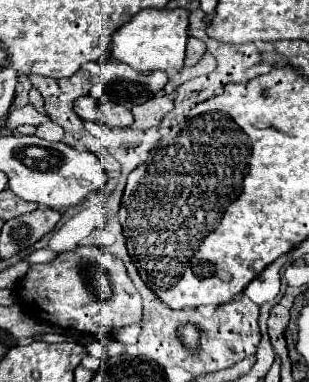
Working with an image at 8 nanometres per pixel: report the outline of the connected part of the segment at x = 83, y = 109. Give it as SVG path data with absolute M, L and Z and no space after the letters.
M84 95L84 97L78 97L78 99L76 99L74 111L76 111L82 119L88 119L88 121L100 123L100 121L98 121L96 107L98 107L98 101L96 101L92 95Z

